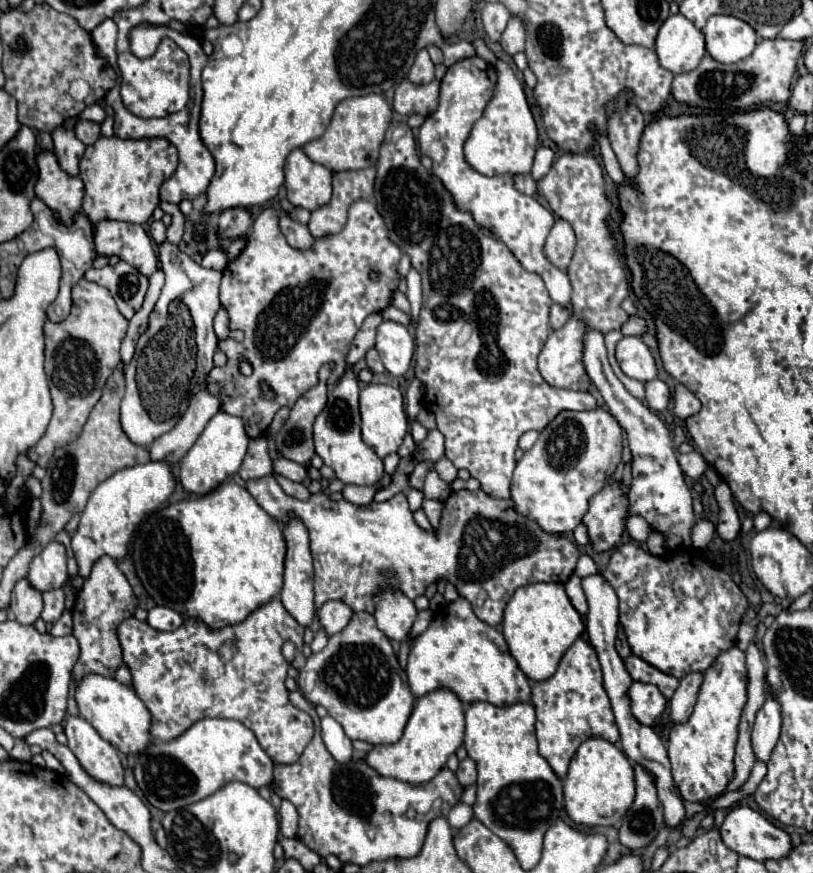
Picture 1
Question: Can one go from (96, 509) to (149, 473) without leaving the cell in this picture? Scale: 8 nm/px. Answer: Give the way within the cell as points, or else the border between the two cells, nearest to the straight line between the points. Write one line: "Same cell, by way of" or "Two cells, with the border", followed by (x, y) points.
Same cell, by way of (109, 494)

